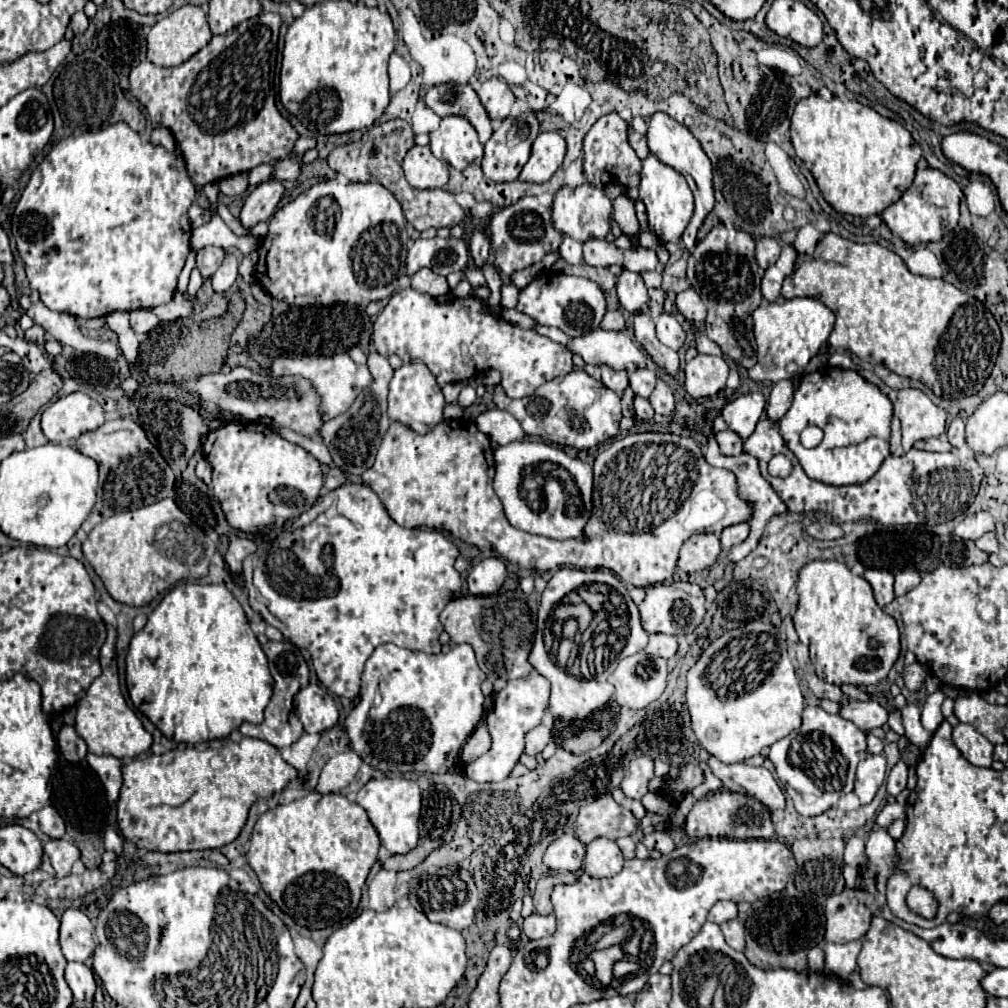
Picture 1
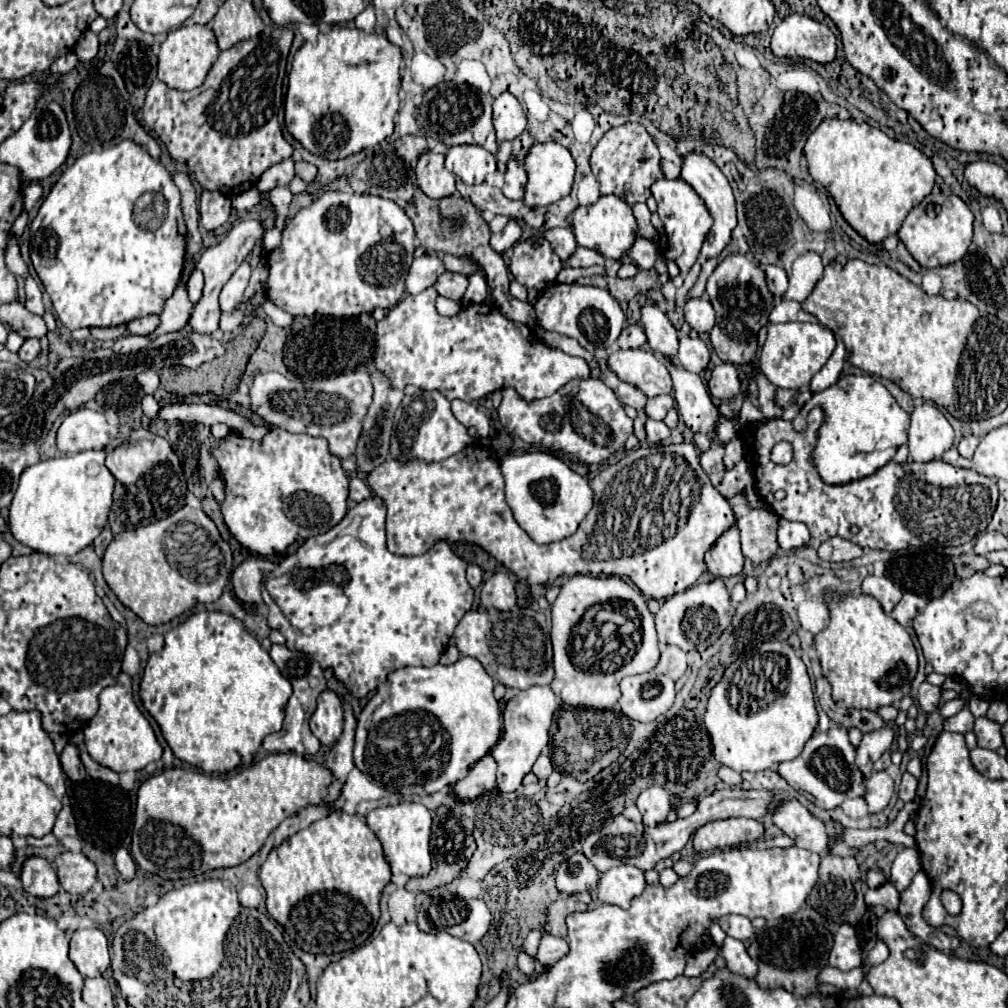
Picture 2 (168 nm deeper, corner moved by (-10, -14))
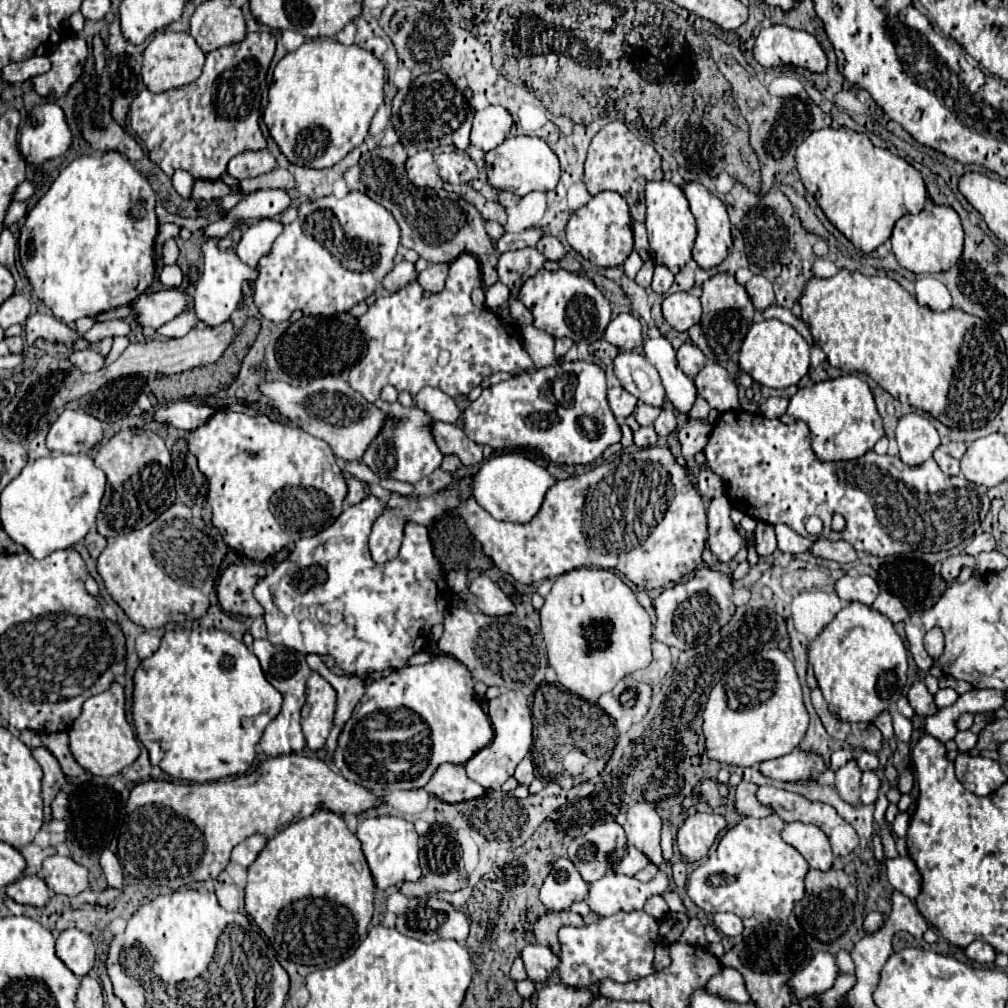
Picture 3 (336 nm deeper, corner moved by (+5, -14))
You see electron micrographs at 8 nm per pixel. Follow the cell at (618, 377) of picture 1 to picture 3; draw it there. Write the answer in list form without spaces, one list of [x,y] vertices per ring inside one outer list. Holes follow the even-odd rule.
[[[613,387],[607,391],[607,397],[609,397],[609,405],[617,419],[625,419],[625,417],[633,415],[633,411],[637,407],[637,399],[629,391],[625,391],[623,387]]]

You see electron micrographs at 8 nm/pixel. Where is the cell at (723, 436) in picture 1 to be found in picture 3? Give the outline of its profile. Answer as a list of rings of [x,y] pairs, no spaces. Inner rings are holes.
[[[727,497],[713,499],[707,509],[709,519],[709,539],[707,545],[713,551],[715,559],[719,563],[731,561],[737,551],[743,547],[743,543],[749,543],[749,539],[741,539],[731,523],[731,503]]]

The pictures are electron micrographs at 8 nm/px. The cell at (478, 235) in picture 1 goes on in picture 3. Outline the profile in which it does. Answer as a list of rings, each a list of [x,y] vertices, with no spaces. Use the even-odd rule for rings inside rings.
[[[509,137],[497,149],[485,153],[485,165],[491,165],[487,171],[487,183],[495,191],[511,191],[515,195],[527,195],[531,191],[551,191],[559,181],[559,159],[551,147],[539,137]]]

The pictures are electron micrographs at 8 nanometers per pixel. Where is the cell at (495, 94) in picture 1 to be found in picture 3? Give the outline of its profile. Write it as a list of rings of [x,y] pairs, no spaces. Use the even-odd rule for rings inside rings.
[[[491,105],[485,111],[477,111],[471,129],[471,145],[481,151],[499,147],[511,131],[511,115],[505,107]]]

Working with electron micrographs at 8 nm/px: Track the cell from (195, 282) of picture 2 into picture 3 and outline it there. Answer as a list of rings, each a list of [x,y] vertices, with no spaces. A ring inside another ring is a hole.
[[[177,265],[173,267],[163,267],[163,271],[159,273],[159,281],[169,287],[169,289],[179,289],[181,283],[183,283],[183,273]]]

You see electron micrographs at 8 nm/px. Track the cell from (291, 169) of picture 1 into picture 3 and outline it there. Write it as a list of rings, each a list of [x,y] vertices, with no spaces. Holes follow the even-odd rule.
[[[243,151],[227,163],[227,173],[235,179],[249,179],[275,169],[275,157],[265,151]]]

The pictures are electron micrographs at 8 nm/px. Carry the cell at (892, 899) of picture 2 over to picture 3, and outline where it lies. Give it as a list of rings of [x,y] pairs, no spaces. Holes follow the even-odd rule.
[[[841,951],[841,953],[839,953],[839,957],[837,957],[837,969],[839,969],[839,975],[841,975],[841,973],[851,975],[851,973],[855,971],[853,959],[849,957],[849,953],[847,953],[847,951]]]

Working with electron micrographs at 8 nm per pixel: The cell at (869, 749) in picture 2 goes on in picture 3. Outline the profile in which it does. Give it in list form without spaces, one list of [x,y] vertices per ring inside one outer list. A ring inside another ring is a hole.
[[[849,761],[845,767],[841,767],[835,773],[835,787],[837,787],[837,791],[839,791],[839,795],[841,795],[843,801],[847,801],[853,807],[861,805],[861,801],[859,801],[861,769],[857,767],[855,761]]]

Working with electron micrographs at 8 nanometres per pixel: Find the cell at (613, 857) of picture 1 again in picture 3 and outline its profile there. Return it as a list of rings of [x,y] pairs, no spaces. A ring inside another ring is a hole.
[[[609,871],[609,875],[589,885],[587,905],[599,917],[609,917],[617,911],[639,911],[651,895],[663,893],[667,887],[669,877],[663,871],[649,883],[641,883],[627,875],[613,875],[613,871]]]

